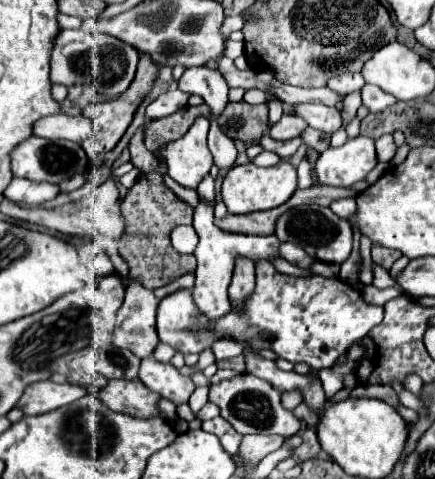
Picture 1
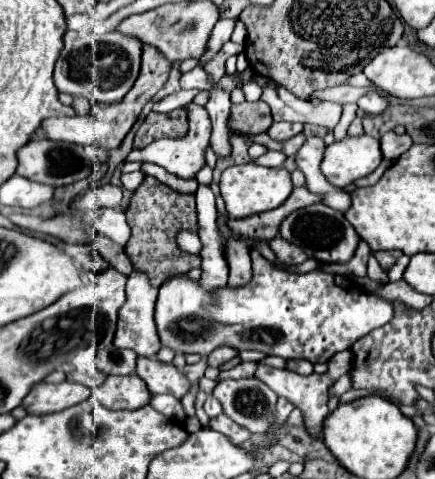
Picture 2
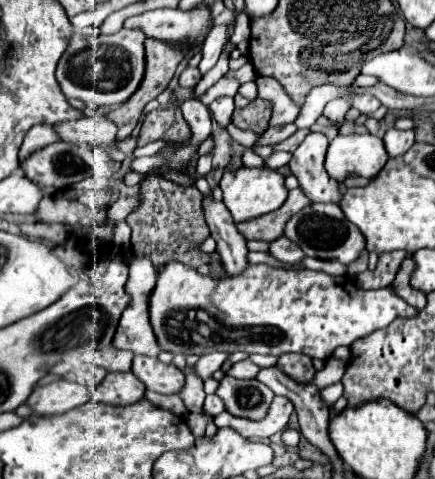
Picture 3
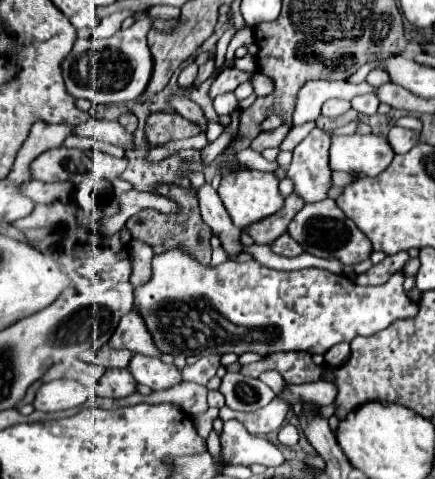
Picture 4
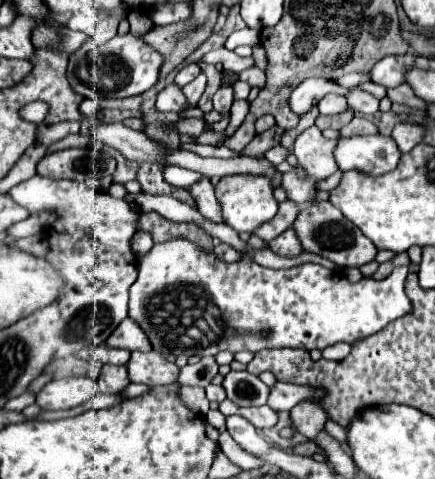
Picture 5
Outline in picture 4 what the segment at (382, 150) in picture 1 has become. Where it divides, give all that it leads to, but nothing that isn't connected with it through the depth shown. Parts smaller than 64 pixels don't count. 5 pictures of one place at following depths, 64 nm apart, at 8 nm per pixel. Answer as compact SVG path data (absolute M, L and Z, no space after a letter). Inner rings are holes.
M394 126L388 132L386 140L388 140L390 148L394 150L394 154L404 154L404 152L408 152L418 142L418 132L406 130L406 128L400 128L400 126Z

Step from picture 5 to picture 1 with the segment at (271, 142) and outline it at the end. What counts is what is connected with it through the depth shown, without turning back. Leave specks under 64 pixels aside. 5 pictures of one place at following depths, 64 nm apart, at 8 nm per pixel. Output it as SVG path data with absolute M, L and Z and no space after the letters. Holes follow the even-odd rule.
M284 112L280 122L270 130L270 136L274 140L290 140L290 138L298 138L306 128L308 128L308 124L302 116L294 114L294 112Z

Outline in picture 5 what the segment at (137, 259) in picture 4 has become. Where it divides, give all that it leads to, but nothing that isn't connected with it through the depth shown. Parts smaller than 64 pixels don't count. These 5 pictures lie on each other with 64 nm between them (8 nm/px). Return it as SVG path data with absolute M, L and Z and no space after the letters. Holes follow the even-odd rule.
M138 232L136 236L132 236L132 250L136 252L136 258L138 262L144 258L144 254L148 254L148 248L152 248L152 236L150 234L144 234L144 232Z

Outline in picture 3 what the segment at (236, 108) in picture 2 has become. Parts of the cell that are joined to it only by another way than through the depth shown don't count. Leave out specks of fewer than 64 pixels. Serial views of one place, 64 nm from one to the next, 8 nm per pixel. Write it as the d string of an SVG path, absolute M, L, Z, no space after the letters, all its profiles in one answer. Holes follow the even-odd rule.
M254 100L246 108L234 110L232 122L234 122L236 128L262 134L268 128L270 112L272 112L272 104L268 100Z

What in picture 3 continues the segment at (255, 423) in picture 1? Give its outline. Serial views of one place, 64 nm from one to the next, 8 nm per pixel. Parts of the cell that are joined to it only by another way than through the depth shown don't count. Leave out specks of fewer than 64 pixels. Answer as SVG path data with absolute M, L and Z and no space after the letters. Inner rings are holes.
M224 376L216 394L224 400L226 412L238 418L262 420L272 404L272 390L260 380L238 380Z

